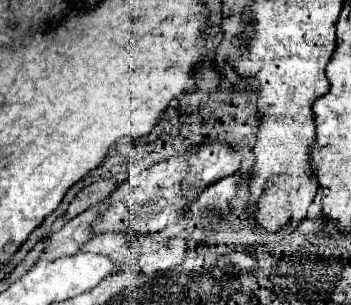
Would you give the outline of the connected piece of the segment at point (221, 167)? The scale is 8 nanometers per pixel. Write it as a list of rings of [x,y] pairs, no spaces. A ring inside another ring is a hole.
[[[211,143],[199,147],[199,151],[191,155],[189,175],[197,177],[199,187],[205,187],[205,185],[213,185],[215,181],[227,175],[233,175],[239,163],[241,163],[241,155],[235,149],[225,147],[223,143]]]

